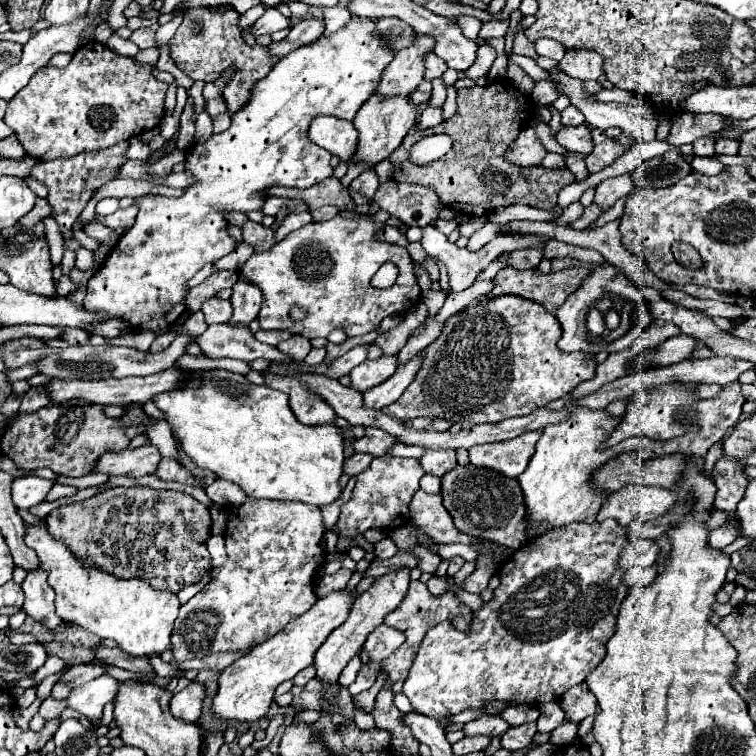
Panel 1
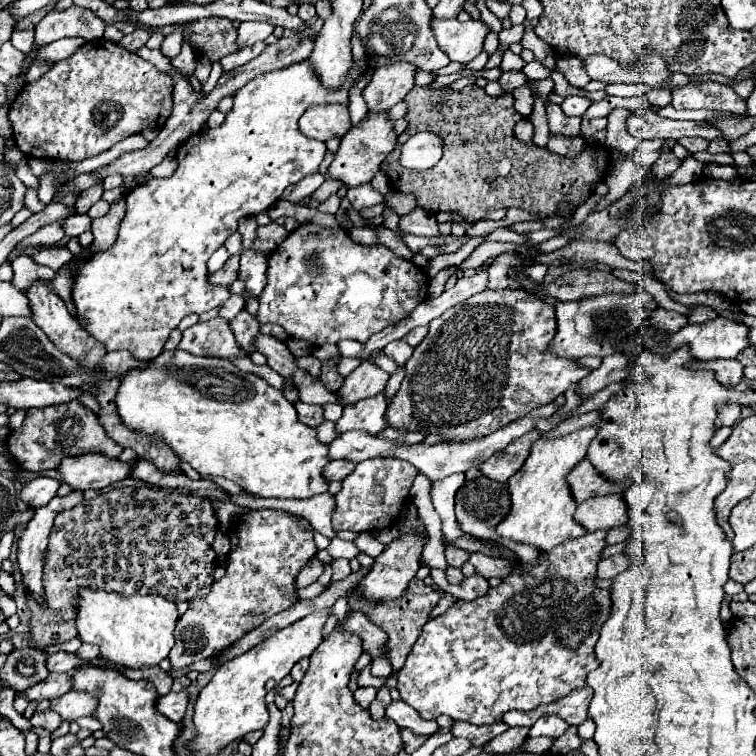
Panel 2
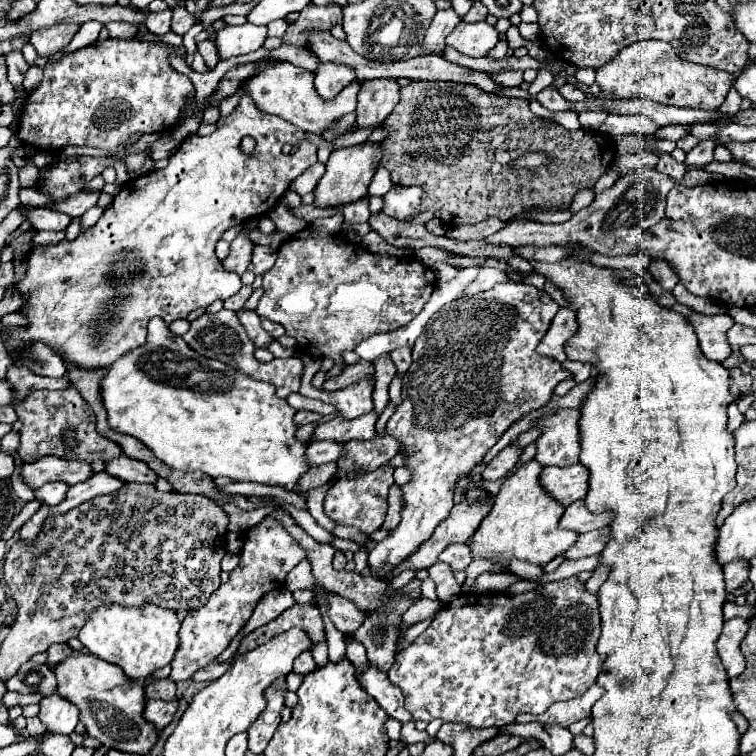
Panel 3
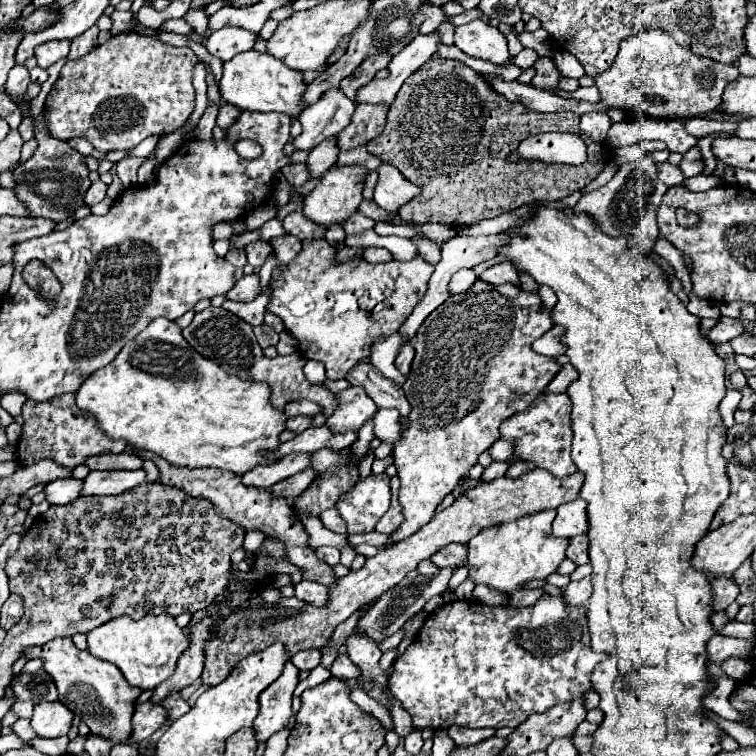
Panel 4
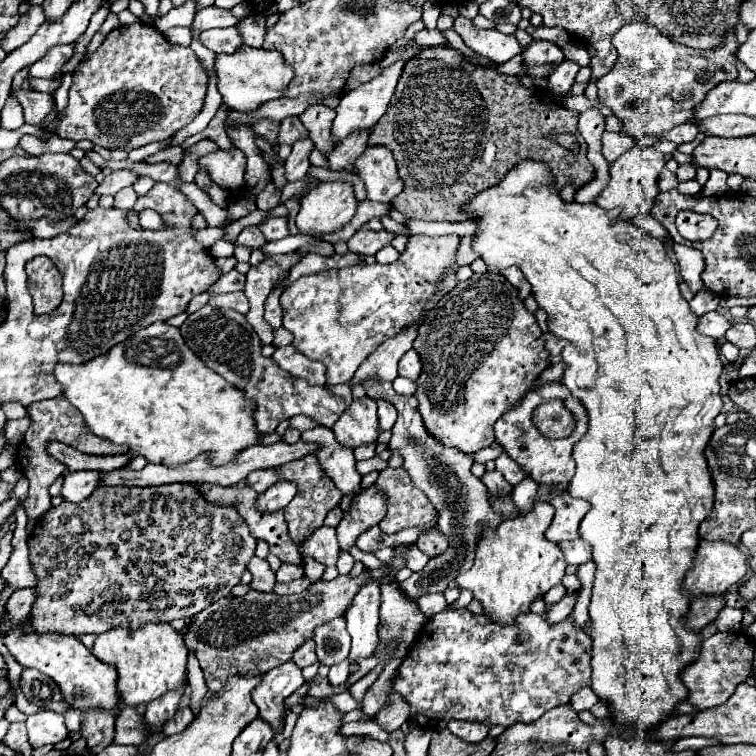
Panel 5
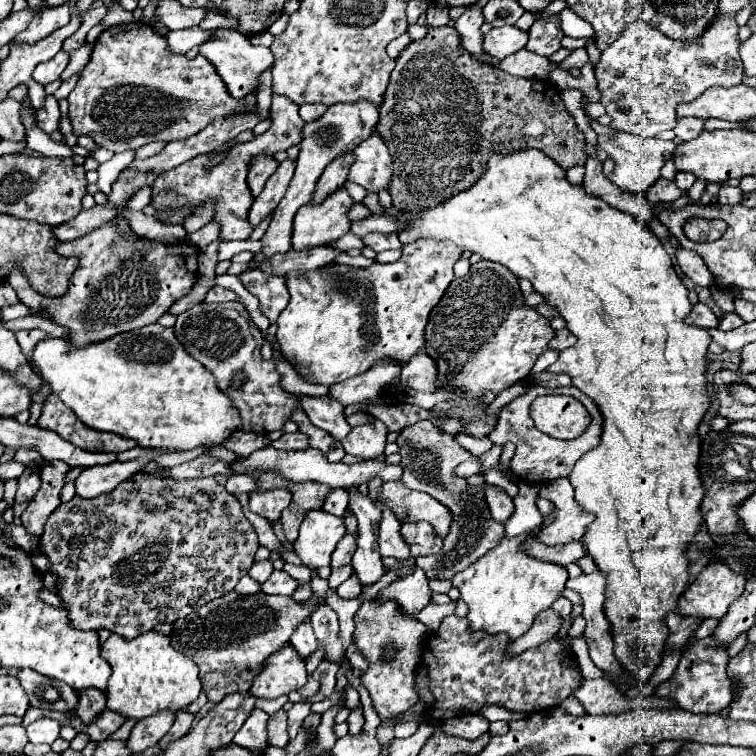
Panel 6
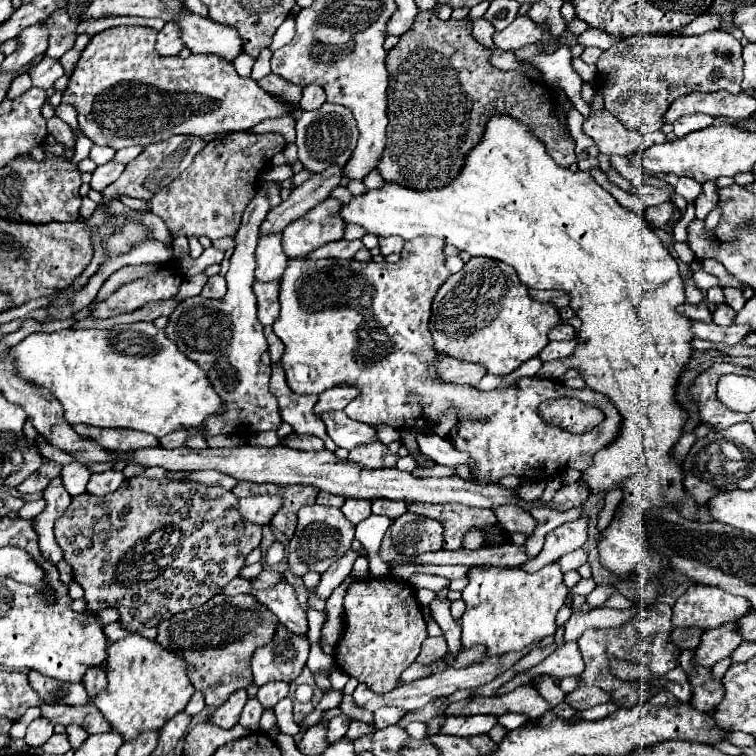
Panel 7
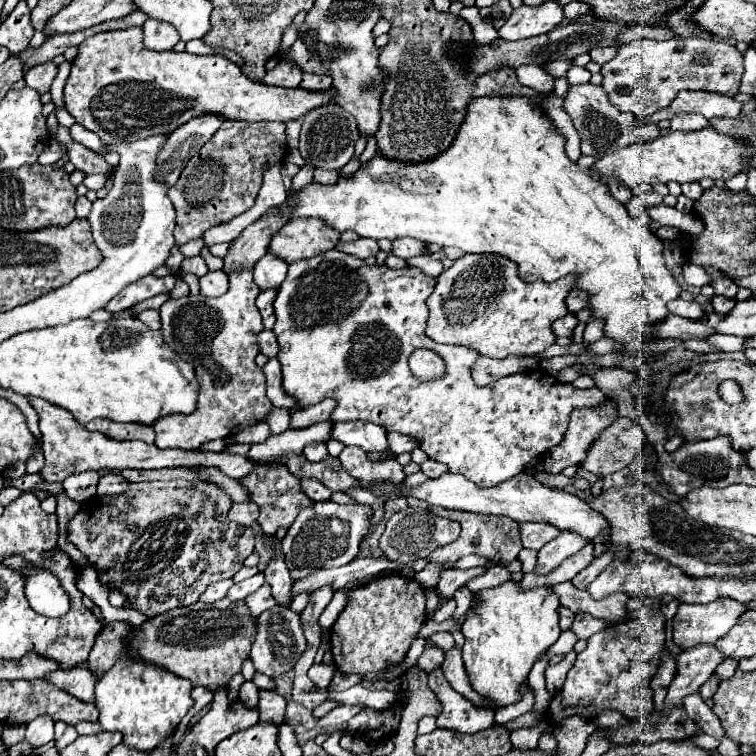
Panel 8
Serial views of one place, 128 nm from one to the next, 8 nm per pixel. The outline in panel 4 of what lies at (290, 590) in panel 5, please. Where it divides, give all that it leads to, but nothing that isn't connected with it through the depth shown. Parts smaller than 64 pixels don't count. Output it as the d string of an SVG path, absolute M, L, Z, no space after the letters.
M302 580L300 584L294 586L294 590L296 590L296 598L304 600L306 604L314 604L314 606L328 604L328 586L324 586L324 584Z

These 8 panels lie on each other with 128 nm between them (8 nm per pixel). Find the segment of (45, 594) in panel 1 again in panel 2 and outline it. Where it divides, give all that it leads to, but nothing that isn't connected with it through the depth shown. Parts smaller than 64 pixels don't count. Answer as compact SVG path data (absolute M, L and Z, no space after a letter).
M72 492L64 498L60 496L52 498L50 504L36 510L34 518L30 520L28 528L24 530L18 542L18 566L22 572L22 584L26 592L42 606L46 604L42 572L44 572L44 554L48 546L48 532L52 528L56 514L76 506L80 500L82 500L82 492Z

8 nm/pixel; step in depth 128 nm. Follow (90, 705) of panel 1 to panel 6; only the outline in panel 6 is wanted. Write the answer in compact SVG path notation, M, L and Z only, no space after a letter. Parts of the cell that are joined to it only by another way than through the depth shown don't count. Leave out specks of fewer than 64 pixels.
M38 718L26 730L28 730L28 740L32 744L42 744L42 742L52 744L56 738L60 738L60 724L50 718Z

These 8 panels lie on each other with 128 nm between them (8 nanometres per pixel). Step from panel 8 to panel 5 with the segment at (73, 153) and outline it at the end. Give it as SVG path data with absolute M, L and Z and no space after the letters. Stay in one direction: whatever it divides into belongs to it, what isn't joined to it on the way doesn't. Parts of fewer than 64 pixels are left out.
M26 88L12 90L12 94L16 96L16 100L22 106L26 124L40 124L44 120L44 116L48 116L48 108L52 108L50 94L32 92L32 90L26 90Z

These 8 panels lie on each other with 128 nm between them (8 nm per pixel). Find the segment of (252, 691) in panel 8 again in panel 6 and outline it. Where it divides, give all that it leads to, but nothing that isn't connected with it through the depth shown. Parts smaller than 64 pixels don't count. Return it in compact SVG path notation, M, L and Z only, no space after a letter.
M254 710L252 716L244 722L244 726L240 728L240 732L234 736L234 744L256 752L256 754L264 754L266 746L268 746L268 714L264 710Z

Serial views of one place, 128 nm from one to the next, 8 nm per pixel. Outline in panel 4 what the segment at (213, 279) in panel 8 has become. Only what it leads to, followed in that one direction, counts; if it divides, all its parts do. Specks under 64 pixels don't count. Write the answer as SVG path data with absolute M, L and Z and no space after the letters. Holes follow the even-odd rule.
M284 234L284 236L278 236L278 238L272 238L270 240L270 246L274 248L276 256L280 262L286 262L290 260L292 256L296 256L296 252L302 248L300 240L296 236L290 236L290 234ZM268 290L264 294L260 294L256 302L230 302L230 300L226 300L222 304L222 308L226 308L228 312L240 316L250 326L260 326L260 324L264 324L266 304L268 304Z

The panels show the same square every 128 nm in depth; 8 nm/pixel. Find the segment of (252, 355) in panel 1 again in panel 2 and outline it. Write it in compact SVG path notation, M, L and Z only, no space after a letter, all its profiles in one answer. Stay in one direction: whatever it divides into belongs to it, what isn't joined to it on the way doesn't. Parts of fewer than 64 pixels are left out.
M242 310L232 322L230 322L230 328L234 332L234 338L236 338L236 344L238 348L244 352L244 354L252 354L256 348L254 348L254 340L258 336L258 320L252 318L248 314L248 310Z

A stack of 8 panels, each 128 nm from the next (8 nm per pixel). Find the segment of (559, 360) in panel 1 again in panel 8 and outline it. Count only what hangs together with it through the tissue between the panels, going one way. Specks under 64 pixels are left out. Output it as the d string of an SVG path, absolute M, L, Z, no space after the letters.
M464 254L454 262L454 266L438 276L438 284L434 292L428 296L428 328L426 336L442 344L458 344L470 350L476 350L482 356L490 358L506 358L506 356L532 356L546 350L554 344L556 336L552 332L552 322L564 318L568 308L564 304L566 294L572 290L576 276L566 276L566 280L558 280L552 284L538 282L522 282L518 278L518 268L512 260L498 254Z

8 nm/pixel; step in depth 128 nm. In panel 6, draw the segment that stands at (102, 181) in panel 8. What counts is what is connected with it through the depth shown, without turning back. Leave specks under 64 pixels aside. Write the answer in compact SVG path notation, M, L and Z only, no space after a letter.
M122 152L122 154L114 154L112 160L100 164L98 168L98 186L100 186L100 192L104 192L106 196L110 196L110 190L112 190L112 182L114 178L134 160L134 152Z

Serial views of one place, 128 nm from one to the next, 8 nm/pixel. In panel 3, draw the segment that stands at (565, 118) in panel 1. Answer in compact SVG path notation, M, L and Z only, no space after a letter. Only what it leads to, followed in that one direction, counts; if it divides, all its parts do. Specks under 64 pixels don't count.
M564 84L562 88L560 88L560 94L562 94L562 98L564 100L568 100L568 102L572 102L572 104L576 104L576 102L582 102L586 96L578 90L578 88L574 88L572 84Z

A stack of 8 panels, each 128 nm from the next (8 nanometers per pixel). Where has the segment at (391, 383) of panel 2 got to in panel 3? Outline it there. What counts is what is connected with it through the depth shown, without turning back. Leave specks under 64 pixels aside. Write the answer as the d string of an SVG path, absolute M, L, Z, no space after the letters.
M388 400L388 404L386 404L386 408L384 408L384 412L379 416L376 422L376 435L383 436L386 434L386 423L388 422L389 418L392 416L392 412L394 412L394 404Z

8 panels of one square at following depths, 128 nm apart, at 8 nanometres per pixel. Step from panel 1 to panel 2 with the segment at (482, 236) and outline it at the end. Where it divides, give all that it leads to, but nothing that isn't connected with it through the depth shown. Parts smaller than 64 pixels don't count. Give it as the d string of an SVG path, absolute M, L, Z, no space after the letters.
M478 236L478 238L472 238L470 242L466 242L466 244L464 244L458 252L454 252L454 254L440 254L432 258L427 266L429 277L432 278L436 276L440 270L447 266L458 266L458 264L462 264L482 242L484 242L484 238Z

